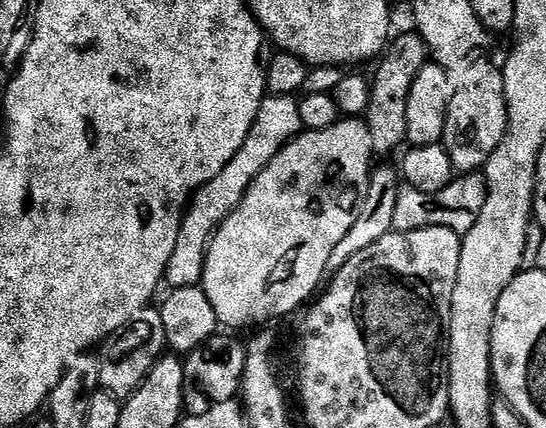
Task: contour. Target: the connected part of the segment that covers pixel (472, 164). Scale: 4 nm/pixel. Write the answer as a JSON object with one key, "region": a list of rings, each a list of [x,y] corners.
{"region":[[[477,63],[465,75],[461,84],[452,88],[449,112],[445,118],[443,146],[457,173],[477,173],[495,153],[499,141],[507,133],[507,101],[505,77],[500,66],[493,63]]]}

